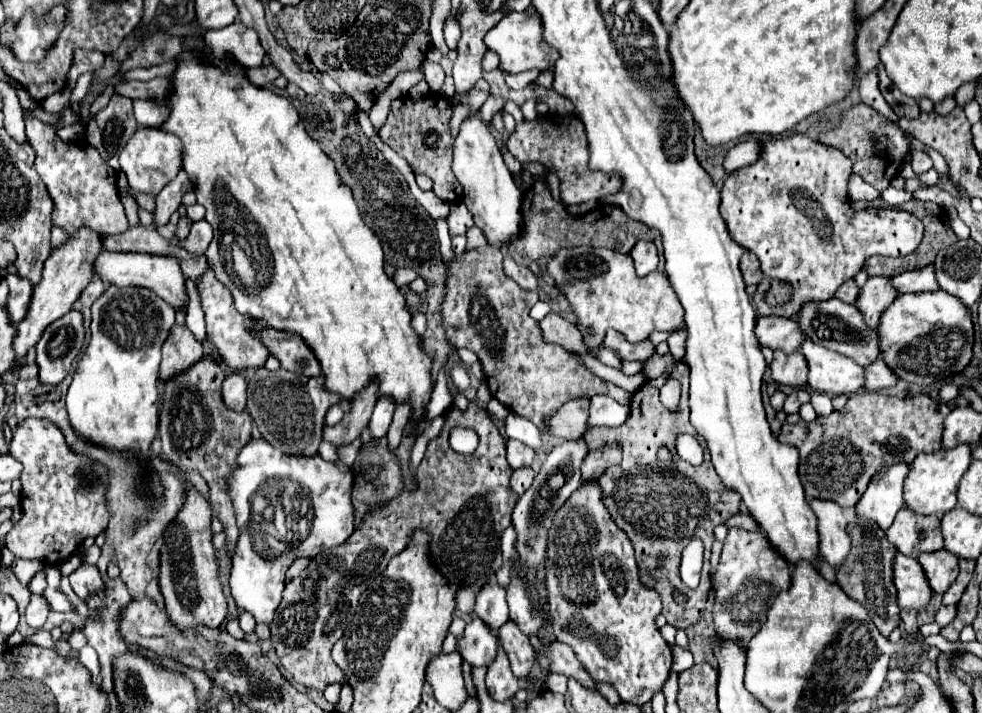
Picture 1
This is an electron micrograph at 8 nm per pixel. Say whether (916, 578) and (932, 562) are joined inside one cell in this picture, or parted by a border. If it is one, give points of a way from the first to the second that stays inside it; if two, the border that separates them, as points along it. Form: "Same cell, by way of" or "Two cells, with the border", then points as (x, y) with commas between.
Two cells, with the border (918, 558), (920, 565), (924, 568), (924, 573), (928, 576), (930, 587), (932, 587), (932, 591), (935, 594)

